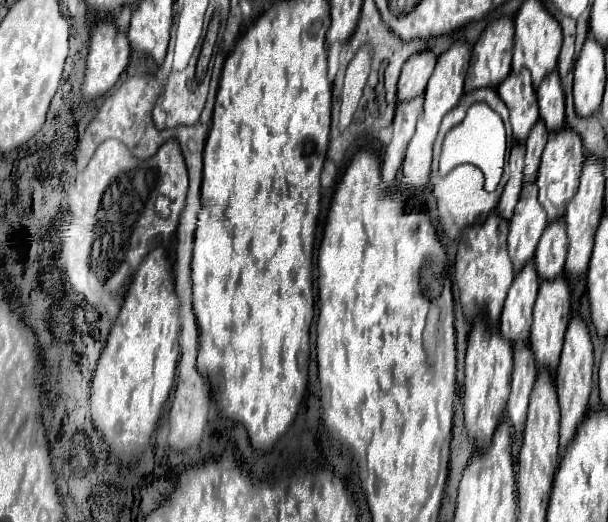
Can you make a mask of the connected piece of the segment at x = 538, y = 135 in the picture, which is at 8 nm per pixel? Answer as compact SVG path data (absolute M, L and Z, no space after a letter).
M539 119L533 125L533 129L531 129L529 137L527 137L527 143L525 143L525 147L527 147L527 153L525 153L525 169L523 169L525 181L535 181L535 177L537 177L539 159L541 159L541 153L545 149L547 135L549 135L549 131L543 125L543 119Z

